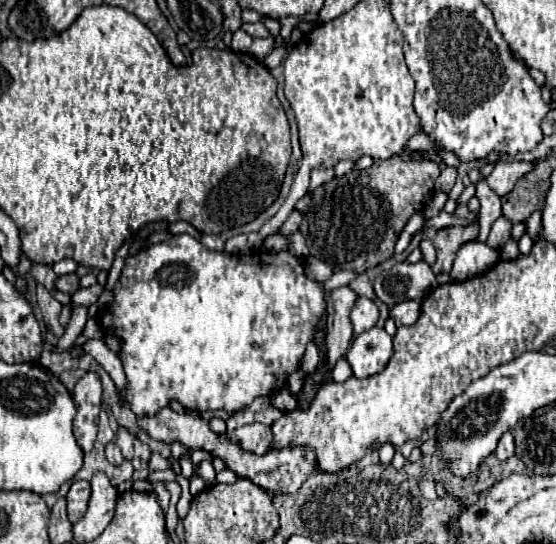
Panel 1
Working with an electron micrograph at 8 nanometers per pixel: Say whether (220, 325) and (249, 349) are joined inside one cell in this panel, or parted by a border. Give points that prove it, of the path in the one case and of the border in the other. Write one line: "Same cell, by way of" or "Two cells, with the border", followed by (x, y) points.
Same cell, by way of (238, 336)

